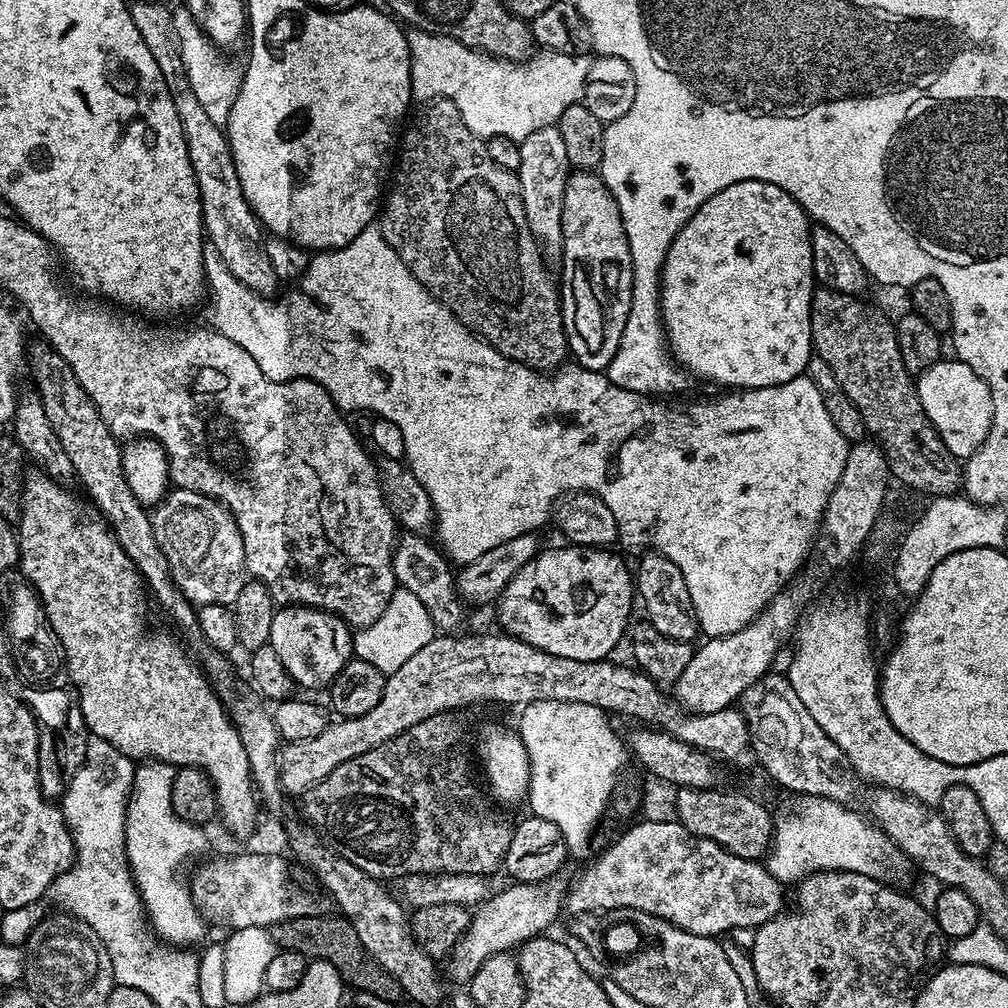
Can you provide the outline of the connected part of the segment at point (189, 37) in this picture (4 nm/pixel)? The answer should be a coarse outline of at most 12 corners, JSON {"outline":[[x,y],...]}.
{"outline":[[187,8],[172,12],[190,90],[224,128],[242,72]]}

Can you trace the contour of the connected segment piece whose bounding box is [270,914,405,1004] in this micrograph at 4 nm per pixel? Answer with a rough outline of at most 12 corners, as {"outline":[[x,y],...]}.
{"outline":[[343,915],[270,928],[277,949],[336,968],[361,993],[401,1003],[401,983]]}

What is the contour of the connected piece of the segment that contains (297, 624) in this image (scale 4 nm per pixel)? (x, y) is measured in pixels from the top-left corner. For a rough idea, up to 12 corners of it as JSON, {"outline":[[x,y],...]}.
{"outline":[[280,606],[274,654],[293,681],[327,689],[354,632],[320,608]]}

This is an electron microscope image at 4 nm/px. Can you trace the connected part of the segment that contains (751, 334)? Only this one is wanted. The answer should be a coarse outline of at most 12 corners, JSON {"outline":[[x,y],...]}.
{"outline":[[770,182],[678,230],[660,317],[700,380],[778,386],[814,355],[812,230]]}

